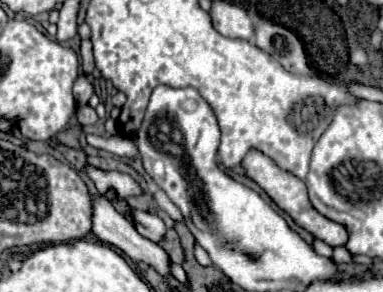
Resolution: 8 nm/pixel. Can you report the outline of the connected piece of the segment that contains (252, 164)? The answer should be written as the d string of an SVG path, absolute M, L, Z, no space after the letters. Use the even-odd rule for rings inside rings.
M251 149L251 151L243 157L241 165L243 165L247 177L253 179L253 181L271 197L271 201L273 201L279 209L283 209L285 213L289 213L289 215L293 217L293 221L295 221L299 227L303 227L305 231L309 231L315 239L325 241L325 243L331 245L331 247L337 247L337 245L345 245L345 243L347 243L347 239L349 239L347 229L345 229L343 225L339 225L339 223L335 223L335 221L331 221L331 219L327 219L327 217L323 217L321 213L315 211L315 207L313 207L311 201L307 199L307 187L305 187L305 183L303 183L299 177L295 177L295 175L289 173L289 171L279 169L279 167L273 163L273 159L269 159L267 155L263 155L263 153L257 151L257 149Z

